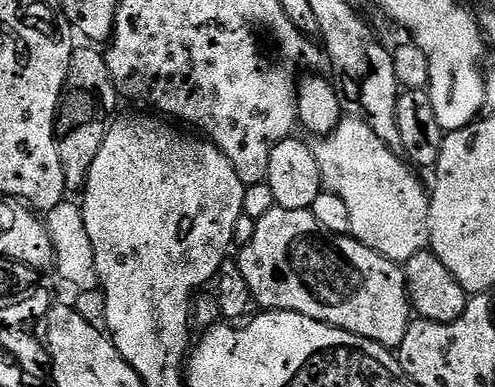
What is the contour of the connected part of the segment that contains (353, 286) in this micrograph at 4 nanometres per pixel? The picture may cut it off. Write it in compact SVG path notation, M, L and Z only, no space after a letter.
M276 206L273 209L269 209L269 213L265 213L265 217L254 220L253 227L255 227L255 232L252 233L251 240L244 245L243 252L237 255L237 262L241 273L245 277L245 281L249 281L249 289L253 293L255 302L260 308L268 311L292 311L293 313L301 313L313 321L321 321L322 323L328 323L330 327L345 329L357 337L365 337L382 347L388 349L399 348L407 332L407 326L413 322L411 301L407 298L407 279L403 275L403 268L400 264L381 257L381 253L377 253L373 249L369 249L361 241L351 238L350 234L338 235L329 229L325 229L321 225L321 221L317 221L317 217L313 217L313 213L310 210L298 211L297 209L281 209Z

